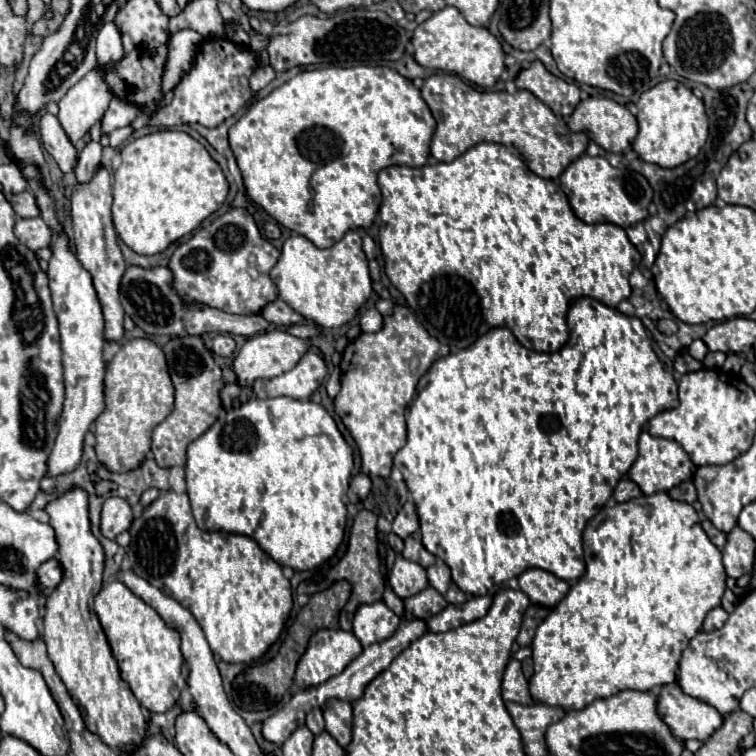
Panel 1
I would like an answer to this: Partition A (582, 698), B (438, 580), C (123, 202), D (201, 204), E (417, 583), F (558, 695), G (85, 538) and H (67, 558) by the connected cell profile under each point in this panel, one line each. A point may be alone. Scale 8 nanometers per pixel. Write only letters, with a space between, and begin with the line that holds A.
A F
B
C D
E
G H

